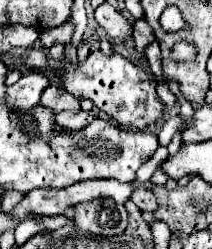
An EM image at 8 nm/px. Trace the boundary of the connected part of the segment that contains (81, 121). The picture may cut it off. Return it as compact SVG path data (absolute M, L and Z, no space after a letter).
M80 110L78 114L66 114L66 112L62 112L62 114L54 116L54 124L58 128L70 130L70 132L84 130L92 120L94 120L94 114L92 112L84 112L84 110Z

